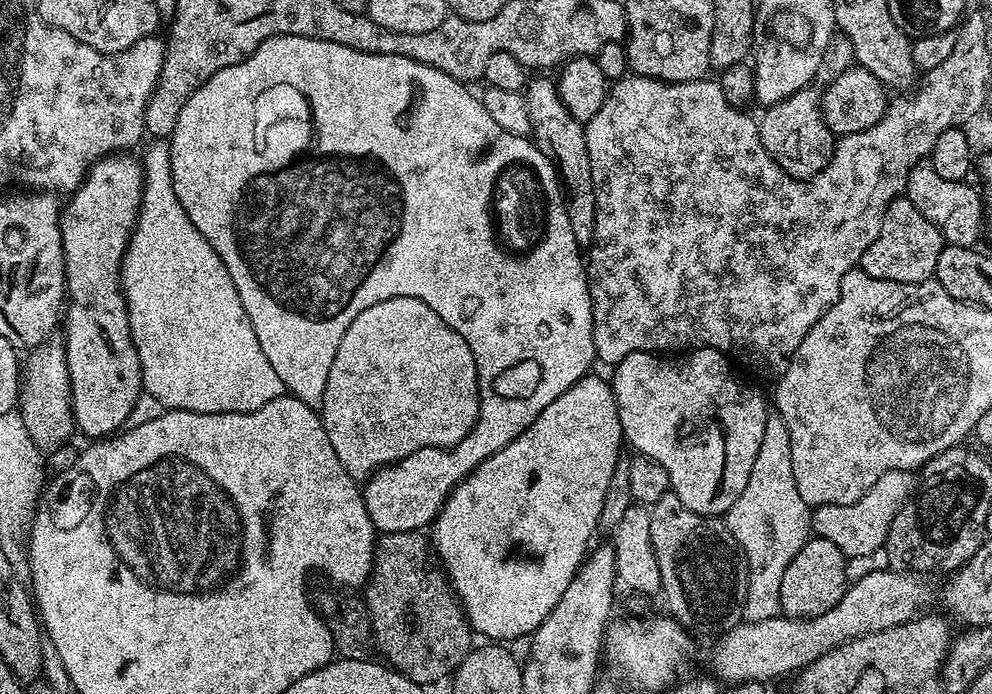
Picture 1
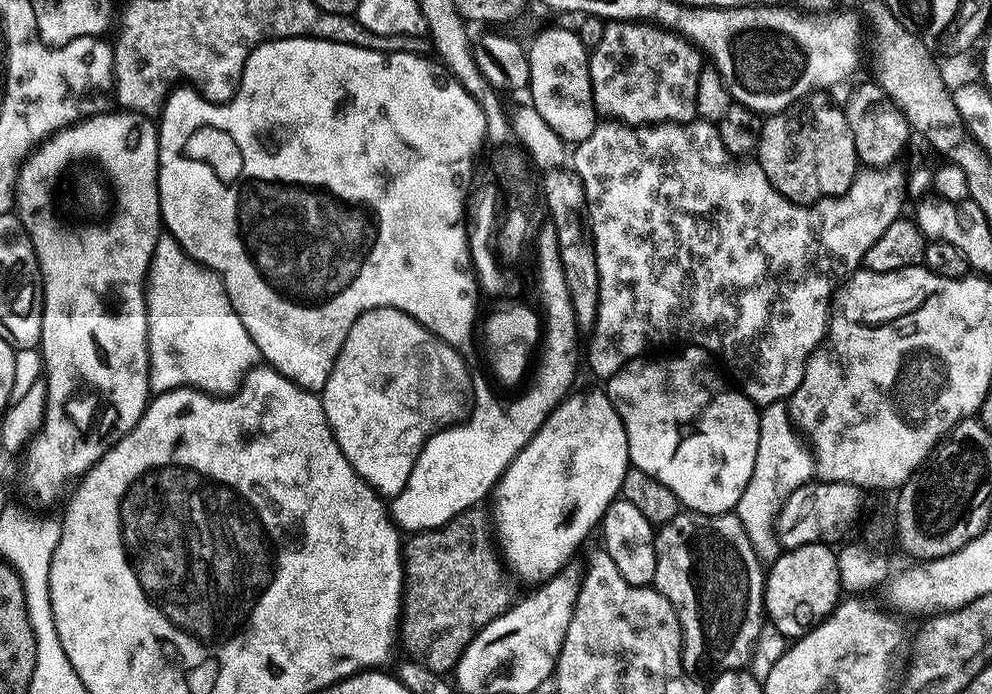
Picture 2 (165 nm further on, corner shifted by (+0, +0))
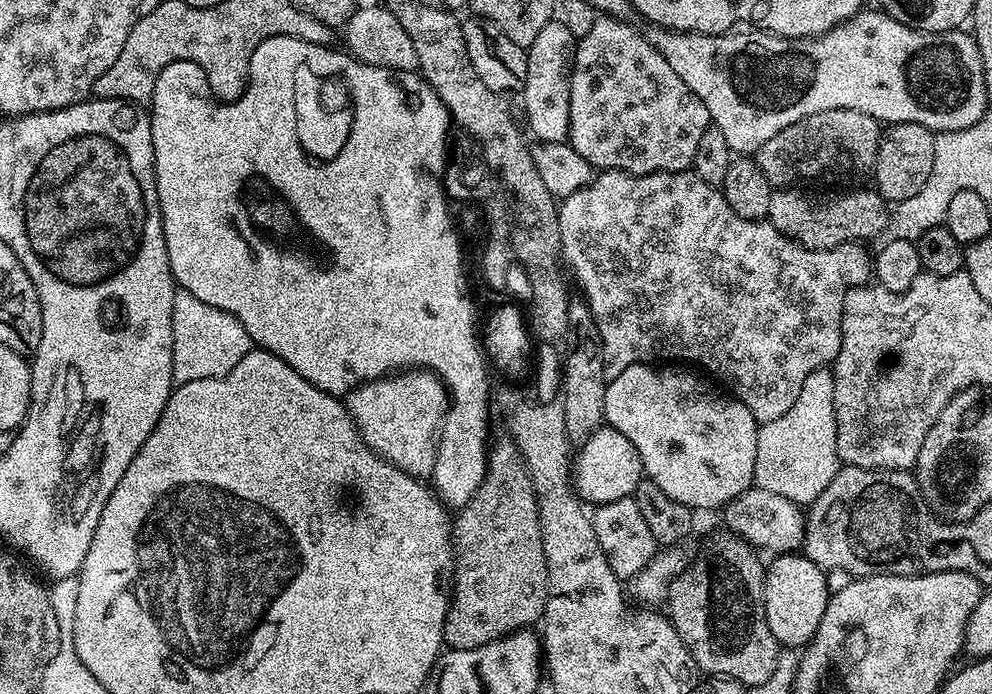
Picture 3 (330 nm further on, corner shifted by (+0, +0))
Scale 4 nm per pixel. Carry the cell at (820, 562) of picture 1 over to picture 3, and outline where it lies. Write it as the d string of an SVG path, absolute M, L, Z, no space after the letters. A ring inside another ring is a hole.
M780 554L775 557L773 564L769 563L764 578L764 616L768 619L770 630L788 646L807 646L816 637L819 623L822 622L823 612L829 600L828 577L825 569L819 568L813 560L800 554Z

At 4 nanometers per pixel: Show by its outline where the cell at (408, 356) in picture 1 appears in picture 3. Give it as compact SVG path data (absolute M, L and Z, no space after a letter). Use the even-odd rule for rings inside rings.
M400 370L395 374L381 375L351 389L346 396L346 407L356 421L360 437L373 452L417 478L431 473L436 462L438 433L450 407L450 393L437 373Z

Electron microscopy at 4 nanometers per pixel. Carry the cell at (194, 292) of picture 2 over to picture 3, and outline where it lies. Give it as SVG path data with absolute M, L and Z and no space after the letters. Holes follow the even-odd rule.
M177 290L174 294L174 310L172 311L172 382L179 386L191 380L225 376L254 345L250 334L228 312L218 310L198 298L194 294Z

